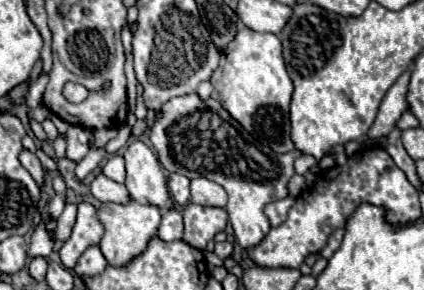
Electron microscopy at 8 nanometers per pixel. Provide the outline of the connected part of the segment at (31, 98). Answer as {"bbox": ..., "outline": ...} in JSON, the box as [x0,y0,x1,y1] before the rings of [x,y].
{"bbox":[25,74,49,108],"outline":[[[48,74],[41,75],[30,87],[25,96],[25,104],[28,108],[34,108],[42,103],[42,95],[49,81]]]}

